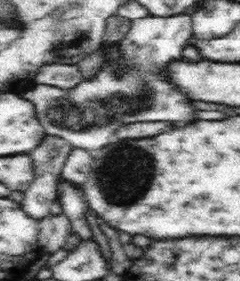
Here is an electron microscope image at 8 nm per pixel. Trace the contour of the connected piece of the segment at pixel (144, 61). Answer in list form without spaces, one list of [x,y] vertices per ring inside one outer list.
[[[189,17],[136,18],[127,37],[117,45],[119,57],[106,61],[93,78],[77,83],[71,89],[55,85],[35,85],[21,97],[35,105],[35,115],[45,127],[47,136],[57,136],[70,146],[96,153],[106,145],[116,143],[121,126],[139,121],[197,121],[197,109],[191,99],[169,83],[163,69],[183,57],[189,41]]]

